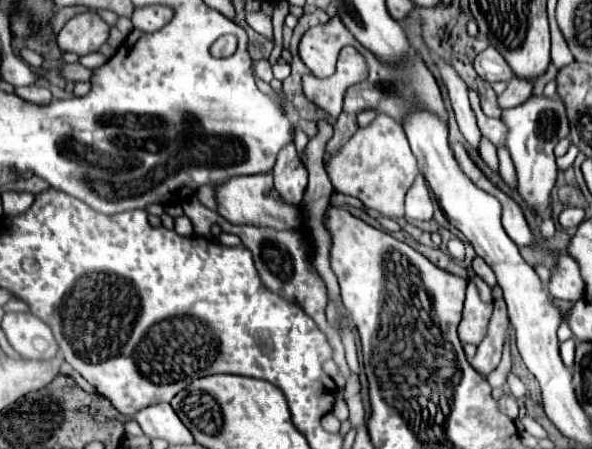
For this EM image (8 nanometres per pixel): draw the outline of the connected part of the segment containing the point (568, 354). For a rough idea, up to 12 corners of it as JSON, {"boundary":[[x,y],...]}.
{"boundary":[[575,341],[561,343],[561,359],[567,369],[573,367]]}

